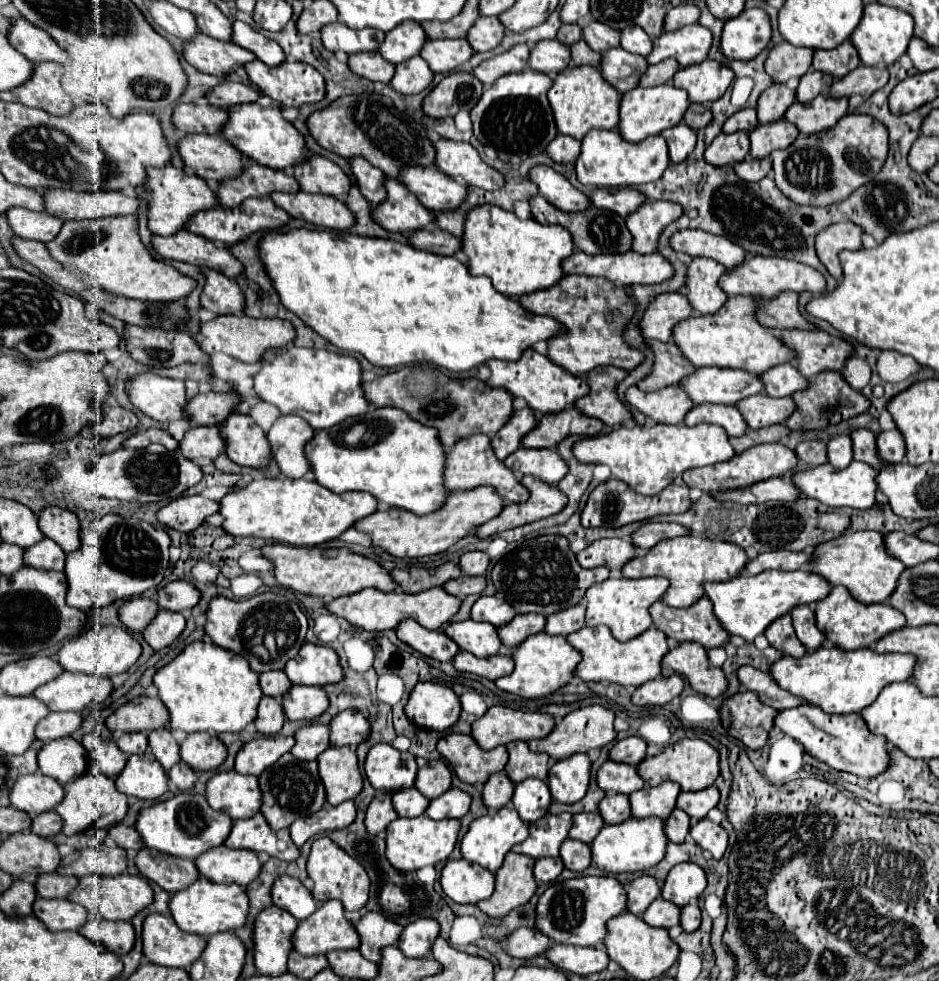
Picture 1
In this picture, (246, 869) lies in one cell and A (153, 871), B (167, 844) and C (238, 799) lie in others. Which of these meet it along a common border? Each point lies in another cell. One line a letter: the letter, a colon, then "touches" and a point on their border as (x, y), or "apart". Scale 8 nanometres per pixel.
A: touches (197, 868)
B: touches (208, 850)
C: apart

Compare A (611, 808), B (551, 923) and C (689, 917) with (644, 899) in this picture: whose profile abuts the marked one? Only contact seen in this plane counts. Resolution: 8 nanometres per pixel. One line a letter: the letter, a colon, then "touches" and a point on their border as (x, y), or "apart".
A: apart
B: touches (626, 897)
C: apart

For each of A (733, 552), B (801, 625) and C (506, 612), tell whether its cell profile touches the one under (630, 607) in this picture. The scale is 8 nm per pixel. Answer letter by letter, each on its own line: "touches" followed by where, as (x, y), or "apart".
A: touches (649, 576)
B: apart
C: apart

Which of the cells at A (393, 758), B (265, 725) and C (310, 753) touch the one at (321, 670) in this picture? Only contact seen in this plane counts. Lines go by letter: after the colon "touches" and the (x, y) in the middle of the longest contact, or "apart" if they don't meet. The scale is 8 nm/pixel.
A: apart
B: apart
C: apart

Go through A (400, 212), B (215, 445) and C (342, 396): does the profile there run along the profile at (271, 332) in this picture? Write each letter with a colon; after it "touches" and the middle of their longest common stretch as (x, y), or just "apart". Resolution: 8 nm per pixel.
A: apart
B: apart
C: touches (270, 349)

